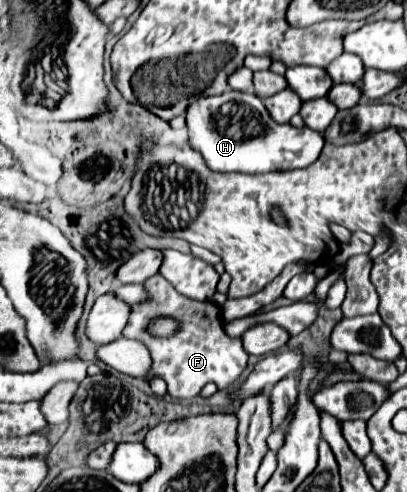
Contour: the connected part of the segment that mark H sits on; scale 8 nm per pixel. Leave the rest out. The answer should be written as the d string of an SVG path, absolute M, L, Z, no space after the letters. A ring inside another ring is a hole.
M226 90L218 96L198 96L186 110L186 124L188 124L188 132L190 132L190 146L194 146L194 150L198 150L204 158L206 158L206 164L212 168L212 170L218 170L218 172L246 172L246 174L262 174L262 172L274 172L274 170L292 170L292 168L306 168L310 166L312 162L316 162L316 158L320 156L322 148L324 148L324 136L320 132L314 132L310 128L294 128L290 124L282 126L282 124L276 124L270 114L266 112L262 100L252 94L252 92L236 92L236 90Z

